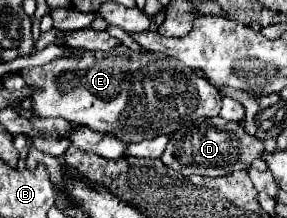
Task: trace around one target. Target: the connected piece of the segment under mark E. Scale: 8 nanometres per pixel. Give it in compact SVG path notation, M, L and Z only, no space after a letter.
M118 46L108 52L84 52L82 56L56 58L50 64L22 72L26 84L42 88L34 94L32 112L60 116L92 130L116 132L124 142L140 142L158 134L174 134L198 118L218 116L222 96L206 78L200 78L182 62L158 52L132 52Z

